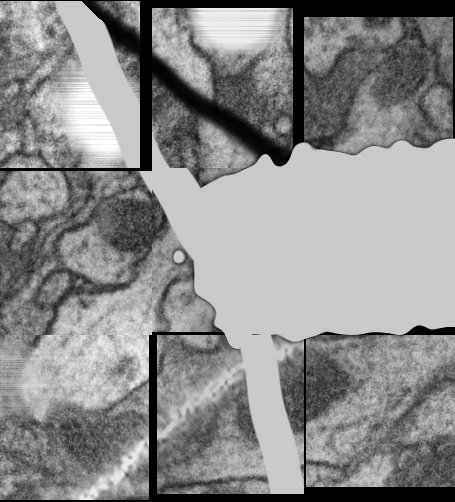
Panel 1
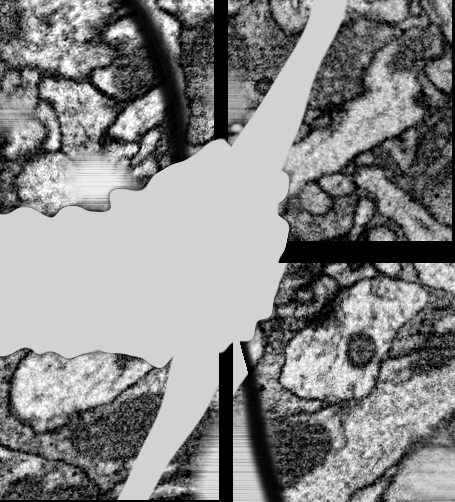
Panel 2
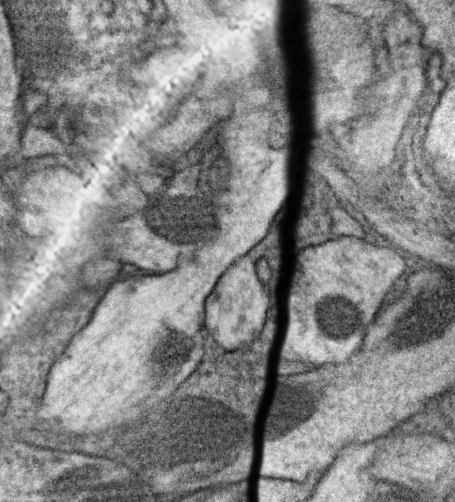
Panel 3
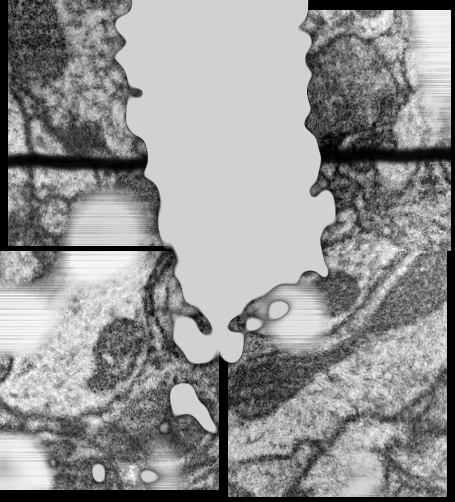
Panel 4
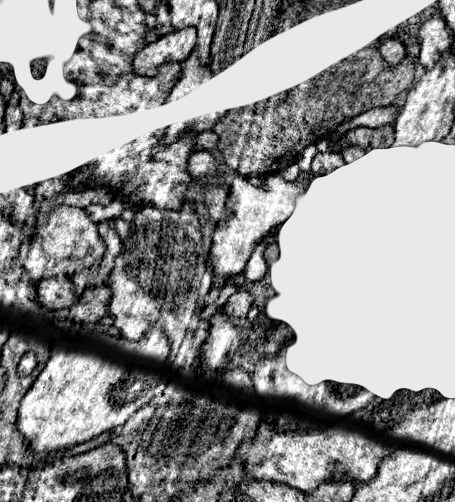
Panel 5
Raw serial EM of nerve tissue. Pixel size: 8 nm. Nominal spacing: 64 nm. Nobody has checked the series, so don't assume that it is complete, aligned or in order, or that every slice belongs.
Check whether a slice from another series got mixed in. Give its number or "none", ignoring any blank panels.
none

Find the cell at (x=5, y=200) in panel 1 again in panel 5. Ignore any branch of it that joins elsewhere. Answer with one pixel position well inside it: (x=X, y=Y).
(x=67, y=242)

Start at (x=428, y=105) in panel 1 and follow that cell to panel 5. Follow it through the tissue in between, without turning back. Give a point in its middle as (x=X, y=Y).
(x=436, y=37)

